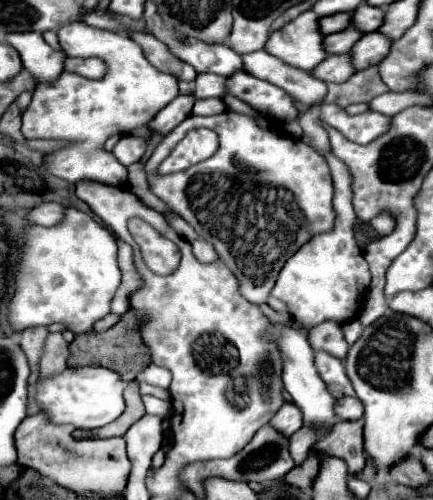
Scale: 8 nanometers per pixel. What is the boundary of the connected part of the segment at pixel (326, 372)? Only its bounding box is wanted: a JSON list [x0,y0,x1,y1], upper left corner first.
[315,351,353,399]

